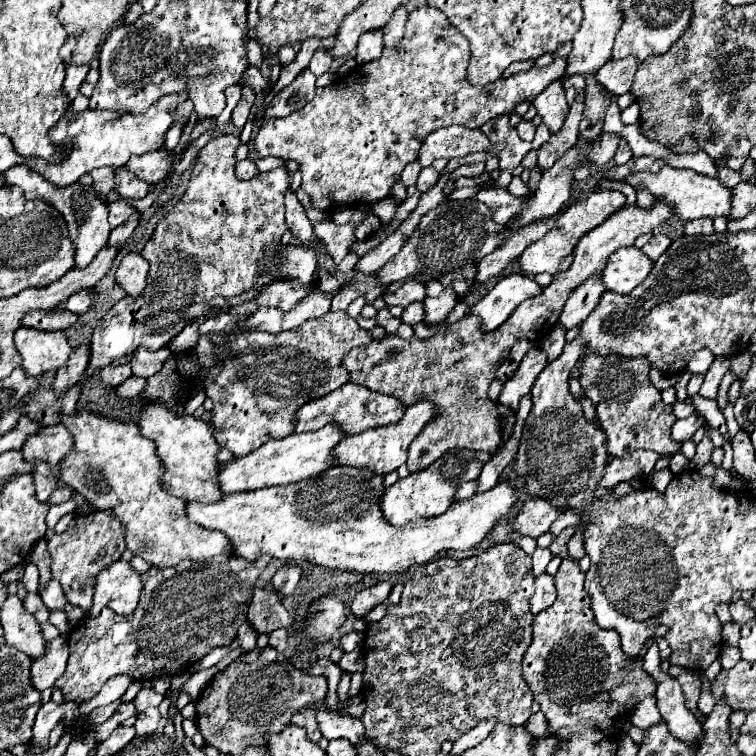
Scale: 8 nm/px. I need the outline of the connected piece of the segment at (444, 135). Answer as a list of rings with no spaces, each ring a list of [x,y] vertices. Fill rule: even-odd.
[[[442,127],[428,135],[424,139],[418,163],[424,167],[430,167],[436,159],[454,159],[464,157],[468,153],[476,151],[488,151],[490,141],[482,131],[468,131],[468,127]]]

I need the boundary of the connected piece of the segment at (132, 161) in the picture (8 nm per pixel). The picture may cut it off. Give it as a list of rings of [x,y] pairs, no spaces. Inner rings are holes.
[[[152,151],[152,153],[144,153],[144,155],[132,155],[128,159],[128,163],[124,165],[128,171],[136,173],[142,181],[146,183],[158,183],[160,179],[164,179],[170,169],[172,169],[172,159],[168,157],[168,153],[162,151]]]

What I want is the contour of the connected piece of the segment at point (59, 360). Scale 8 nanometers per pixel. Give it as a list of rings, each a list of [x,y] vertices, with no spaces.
[[[20,327],[14,335],[16,349],[22,355],[22,369],[32,377],[58,371],[68,361],[72,347],[64,331],[38,331]]]

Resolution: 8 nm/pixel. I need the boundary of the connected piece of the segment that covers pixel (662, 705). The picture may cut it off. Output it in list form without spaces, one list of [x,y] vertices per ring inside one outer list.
[[[652,643],[646,657],[644,657],[644,671],[654,677],[658,689],[656,689],[656,699],[658,699],[658,709],[668,725],[670,733],[684,743],[700,743],[704,739],[704,729],[702,723],[696,719],[696,715],[686,707],[684,703],[684,693],[674,677],[668,673],[660,671],[660,653],[658,645]]]

